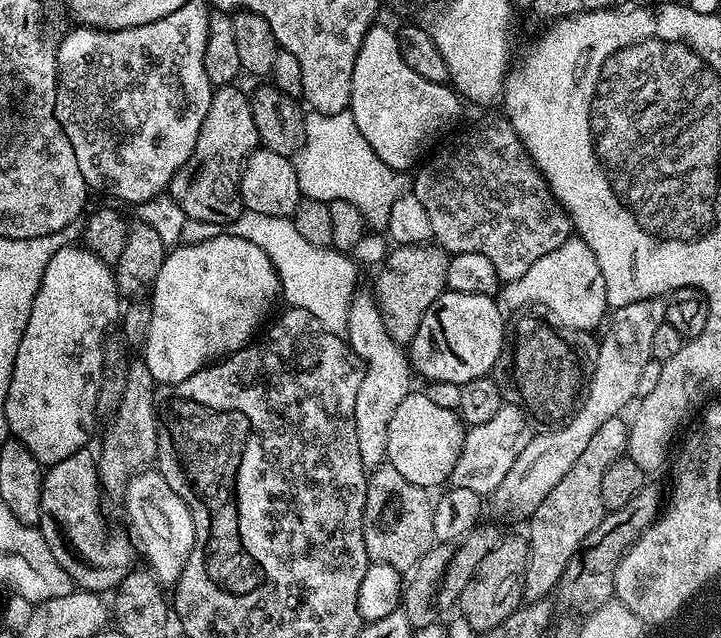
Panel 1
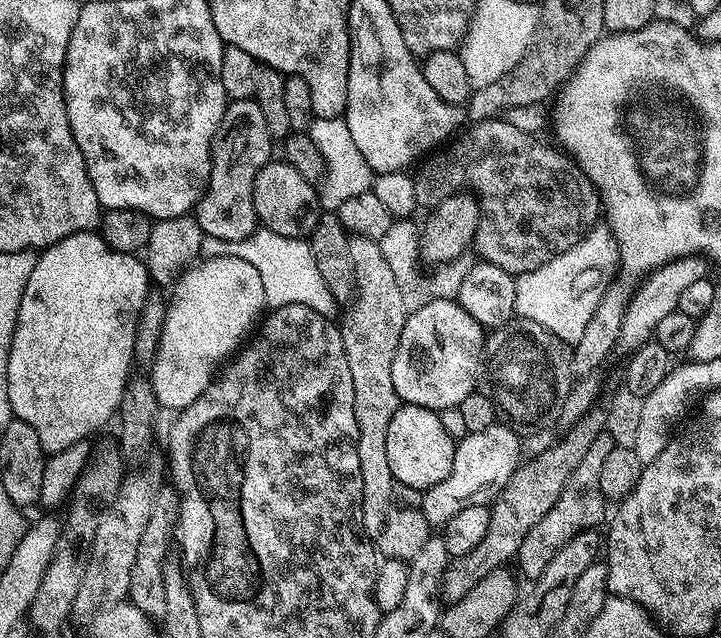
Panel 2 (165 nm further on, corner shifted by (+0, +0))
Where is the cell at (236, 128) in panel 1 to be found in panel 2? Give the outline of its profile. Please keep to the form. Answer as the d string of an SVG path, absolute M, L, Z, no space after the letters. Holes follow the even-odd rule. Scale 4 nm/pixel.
M254 99L231 101L228 109L222 114L222 122L214 134L208 187L194 209L194 217L205 236L213 235L214 238L238 240L245 239L257 230L258 221L254 210L254 178L258 170L262 170L262 166L266 166L269 160L273 159L272 145L274 145L274 139L267 129L265 115L262 114L258 102Z

